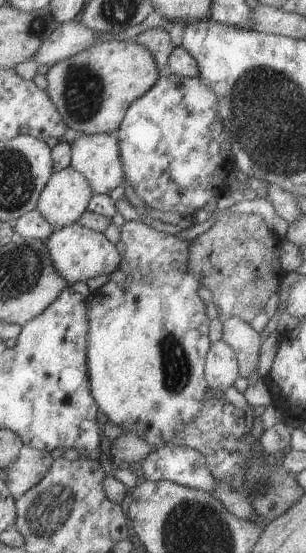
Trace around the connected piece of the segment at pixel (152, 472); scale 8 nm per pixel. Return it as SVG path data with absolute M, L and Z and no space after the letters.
M166 444L148 452L146 458L140 460L142 469L142 480L149 481L170 481L174 484L186 486L186 488L198 488L206 494L212 494L215 478L210 474L207 462L198 450L184 446Z

